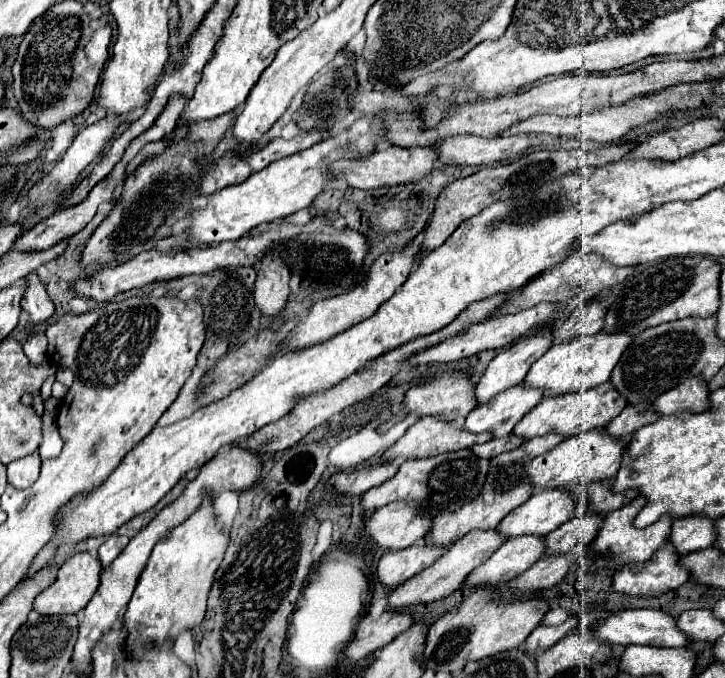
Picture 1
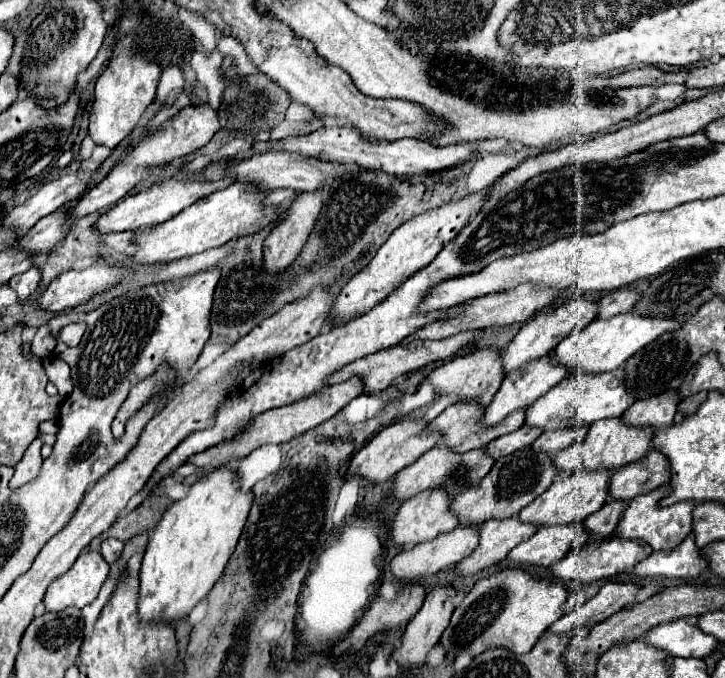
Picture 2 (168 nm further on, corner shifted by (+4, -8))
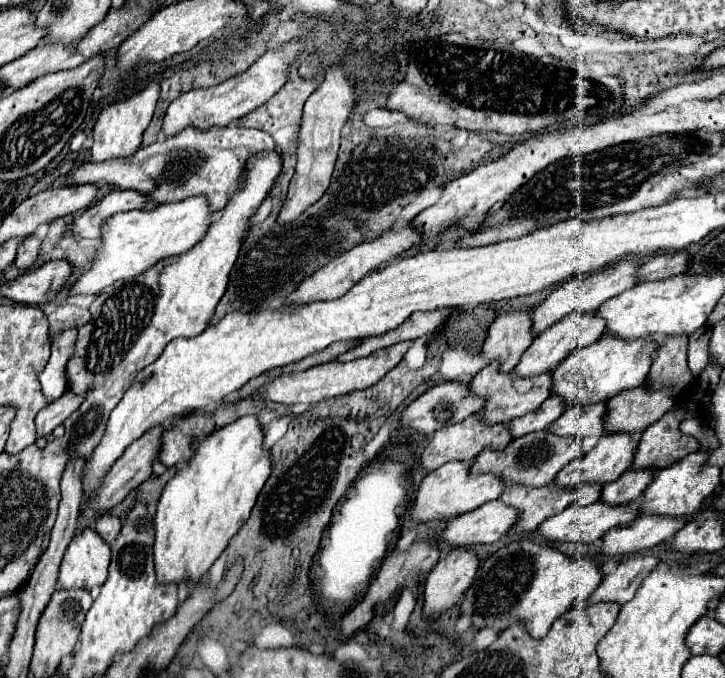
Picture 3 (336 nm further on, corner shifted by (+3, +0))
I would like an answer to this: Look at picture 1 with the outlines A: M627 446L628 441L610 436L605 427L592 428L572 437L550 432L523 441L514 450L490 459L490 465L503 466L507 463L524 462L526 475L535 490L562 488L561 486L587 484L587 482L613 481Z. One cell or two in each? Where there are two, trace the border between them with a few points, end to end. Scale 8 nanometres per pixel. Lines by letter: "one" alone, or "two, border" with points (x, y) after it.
A: two, border (565, 436), (557, 445), (525, 463)

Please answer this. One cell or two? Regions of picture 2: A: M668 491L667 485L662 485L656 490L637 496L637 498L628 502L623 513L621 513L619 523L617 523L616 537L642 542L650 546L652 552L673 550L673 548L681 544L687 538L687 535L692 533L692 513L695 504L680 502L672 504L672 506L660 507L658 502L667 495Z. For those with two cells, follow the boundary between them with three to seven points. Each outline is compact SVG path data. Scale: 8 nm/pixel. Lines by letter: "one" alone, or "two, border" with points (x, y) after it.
A: one

